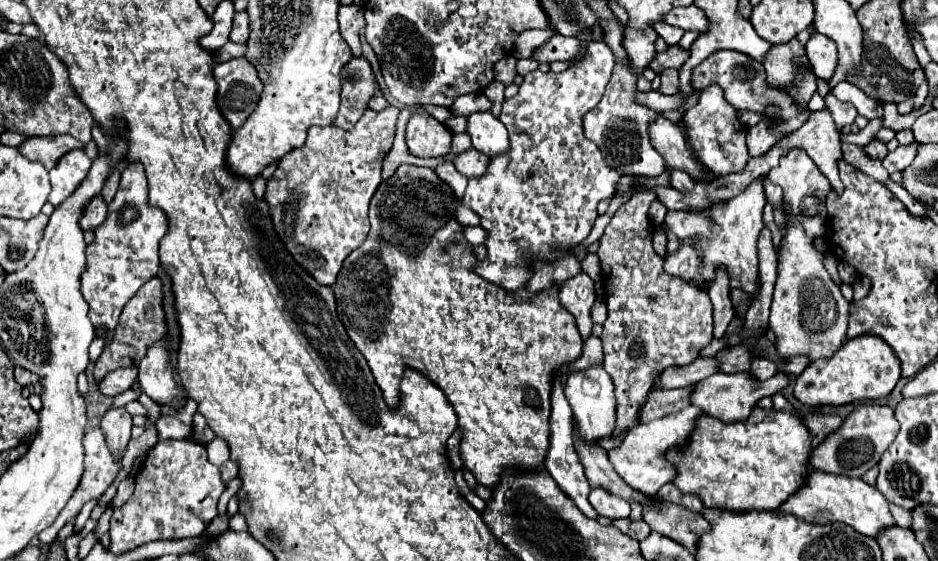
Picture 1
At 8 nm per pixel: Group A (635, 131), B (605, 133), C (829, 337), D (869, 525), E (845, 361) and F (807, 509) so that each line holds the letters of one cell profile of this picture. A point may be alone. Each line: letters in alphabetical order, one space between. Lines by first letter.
A B
C
D F
E

